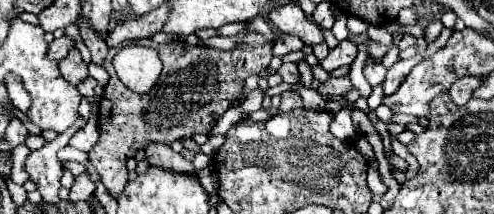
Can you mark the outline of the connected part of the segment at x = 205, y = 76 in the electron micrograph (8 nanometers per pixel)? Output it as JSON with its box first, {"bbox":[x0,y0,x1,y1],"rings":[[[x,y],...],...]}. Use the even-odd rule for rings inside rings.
{"bbox":[89,33,273,197],"rings":[[[249,33],[233,51],[217,51],[205,45],[189,45],[185,41],[157,45],[157,51],[159,57],[163,57],[163,73],[155,87],[143,95],[131,93],[119,81],[113,69],[115,48],[109,48],[103,63],[109,73],[109,83],[99,103],[101,137],[89,151],[89,161],[99,171],[111,197],[119,197],[127,185],[125,161],[135,155],[135,145],[137,149],[143,149],[151,141],[171,145],[173,141],[191,137],[195,133],[209,133],[219,117],[233,107],[237,99],[241,99],[245,79],[267,69],[273,57],[271,43],[259,33]]]}

